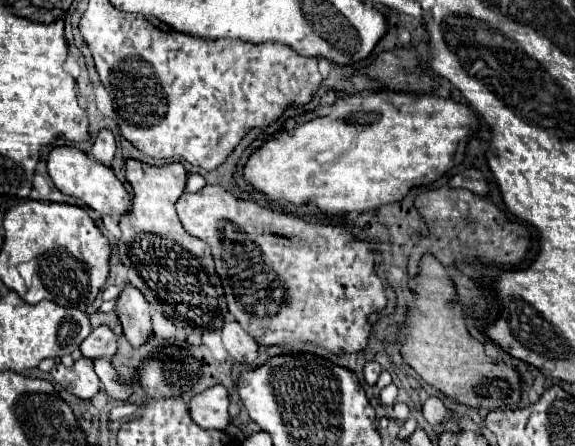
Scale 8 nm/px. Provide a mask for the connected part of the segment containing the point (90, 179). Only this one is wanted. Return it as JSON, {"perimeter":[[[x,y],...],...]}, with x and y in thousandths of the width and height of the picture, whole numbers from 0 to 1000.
{"perimeter":[[[123,325],[92,330],[82,352],[82,383],[106,433],[141,446],[148,460],[162,464],[172,478],[214,482],[228,469],[228,437],[217,424],[217,415],[200,397],[197,379],[183,374],[179,365],[165,365],[165,357],[158,357],[151,343],[144,343],[134,330]]]}

